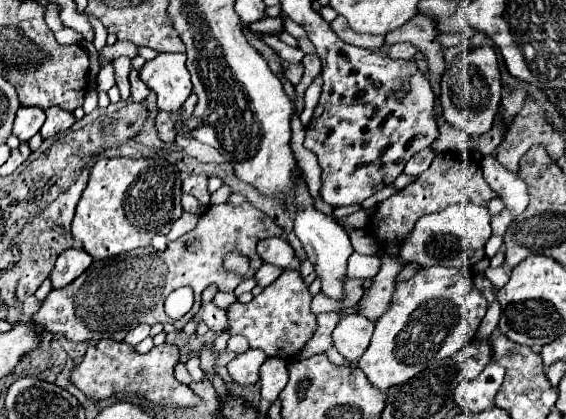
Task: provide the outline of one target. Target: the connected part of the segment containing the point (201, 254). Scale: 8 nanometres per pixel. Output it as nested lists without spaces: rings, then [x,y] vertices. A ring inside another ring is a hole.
[[[243,202],[239,206],[217,204],[209,206],[195,230],[185,236],[169,242],[165,252],[157,252],[149,248],[137,248],[125,252],[115,258],[93,260],[93,264],[71,284],[51,290],[45,298],[39,312],[33,314],[33,322],[51,332],[63,332],[69,340],[87,342],[87,340],[123,340],[125,334],[137,324],[171,323],[181,330],[187,320],[197,314],[201,306],[201,290],[207,284],[217,284],[221,292],[233,292],[245,278],[253,278],[263,265],[257,256],[255,246],[259,240],[267,236],[283,236],[283,228],[279,228],[265,212],[255,208],[251,202]],[[239,250],[250,259],[250,269],[245,278],[235,278],[227,274],[221,266],[221,260],[227,252]],[[179,286],[191,286],[195,292],[195,304],[183,318],[171,320],[163,310],[163,302],[171,290]]]

